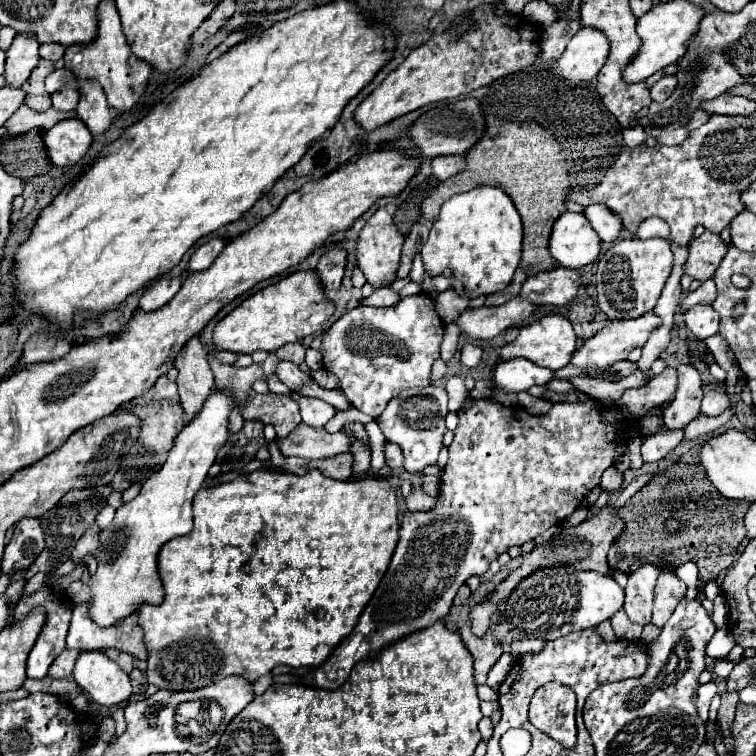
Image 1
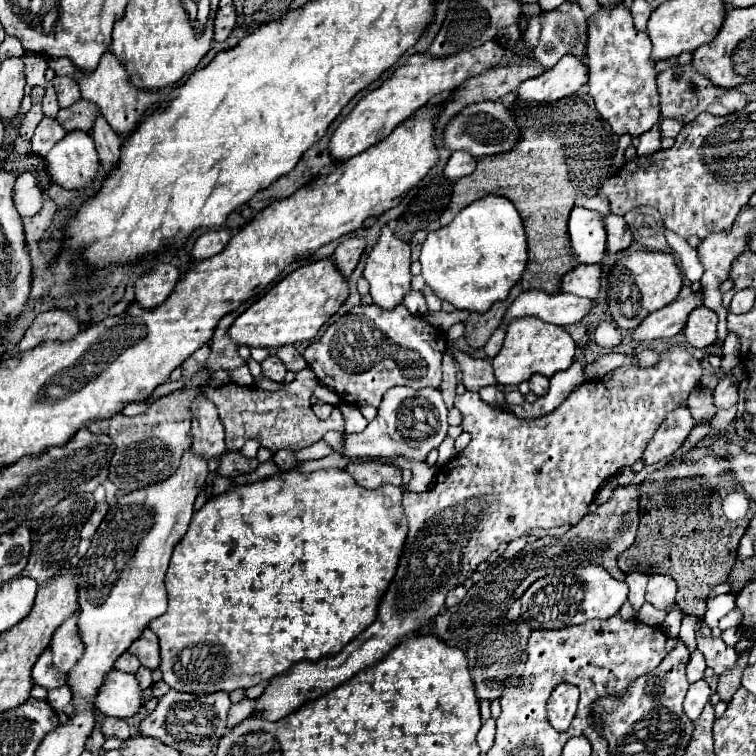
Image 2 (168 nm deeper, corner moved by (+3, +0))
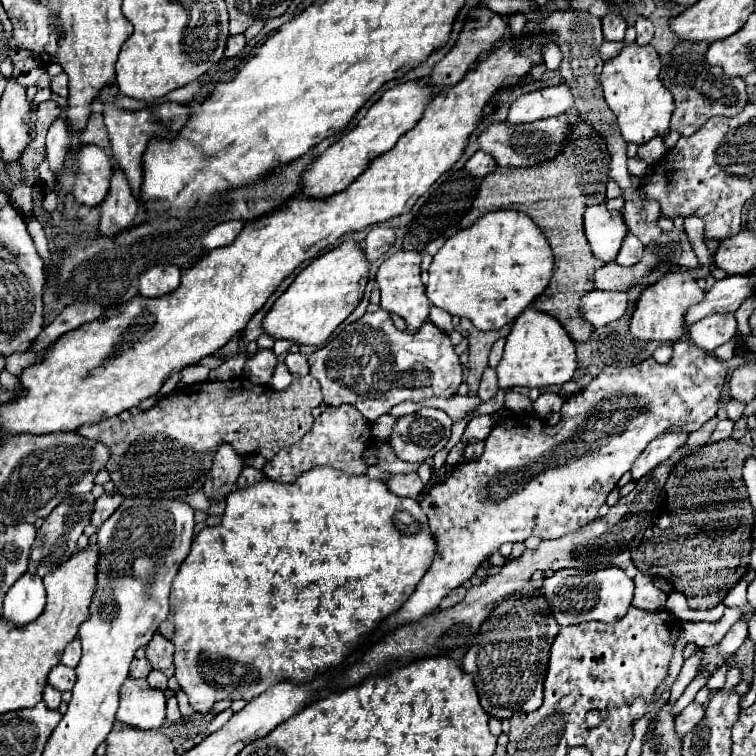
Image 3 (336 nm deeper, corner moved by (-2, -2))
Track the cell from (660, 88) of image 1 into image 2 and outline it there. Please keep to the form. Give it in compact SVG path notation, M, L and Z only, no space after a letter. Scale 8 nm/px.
M692 64L686 66L672 66L658 74L658 90L660 90L660 110L664 118L680 120L682 124L690 124L698 118L702 112L710 114L732 114L736 110L742 110L746 106L746 96L734 88L734 90L720 90L716 84L708 82L704 74L698 74Z

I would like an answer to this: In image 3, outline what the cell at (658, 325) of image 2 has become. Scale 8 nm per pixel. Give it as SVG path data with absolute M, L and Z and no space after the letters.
M727 276L715 280L713 288L705 292L705 298L685 312L685 326L695 324L697 320L711 314L735 312L745 298L753 294L753 282L747 276Z

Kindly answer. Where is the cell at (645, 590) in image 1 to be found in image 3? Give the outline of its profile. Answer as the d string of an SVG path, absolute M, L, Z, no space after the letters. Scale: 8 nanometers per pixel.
M639 572L633 580L635 580L635 596L631 606L637 606L641 610L659 610L665 606L667 594L655 584L651 576Z

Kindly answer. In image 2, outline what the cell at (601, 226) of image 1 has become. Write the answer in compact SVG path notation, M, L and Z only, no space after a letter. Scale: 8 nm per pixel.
M608 214L608 216L604 216L604 224L608 230L608 252L610 254L618 254L618 252L630 248L632 232L628 230L628 224L624 222L622 216Z

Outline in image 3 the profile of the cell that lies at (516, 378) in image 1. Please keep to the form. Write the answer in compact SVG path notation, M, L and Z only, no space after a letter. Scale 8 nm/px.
M543 392L533 404L533 412L537 414L537 418L547 418L551 412L559 412L563 402L565 402L563 396L555 392Z

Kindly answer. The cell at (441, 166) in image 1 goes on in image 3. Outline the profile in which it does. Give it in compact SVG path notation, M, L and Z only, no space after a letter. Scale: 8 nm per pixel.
M477 150L469 160L467 160L467 164L465 164L465 172L469 172L469 174L473 174L473 176L487 176L489 172L493 172L493 168L497 168L497 162L489 156L489 154L485 154L485 152L481 152L481 150Z

